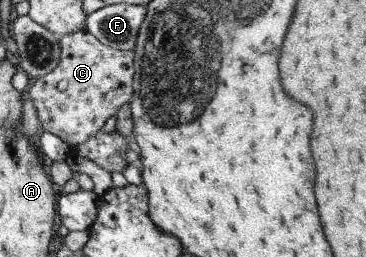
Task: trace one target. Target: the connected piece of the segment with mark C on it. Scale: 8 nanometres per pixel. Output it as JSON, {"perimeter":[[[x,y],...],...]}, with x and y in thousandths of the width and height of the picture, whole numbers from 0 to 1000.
{"perimeter":[[[227,113],[164,148],[164,233],[156,261],[134,288],[87,311],[68,370],[82,377],[96,412],[115,510],[156,525],[199,580],[265,525],[292,463],[361,389],[366,284],[366,195],[311,195]]]}

